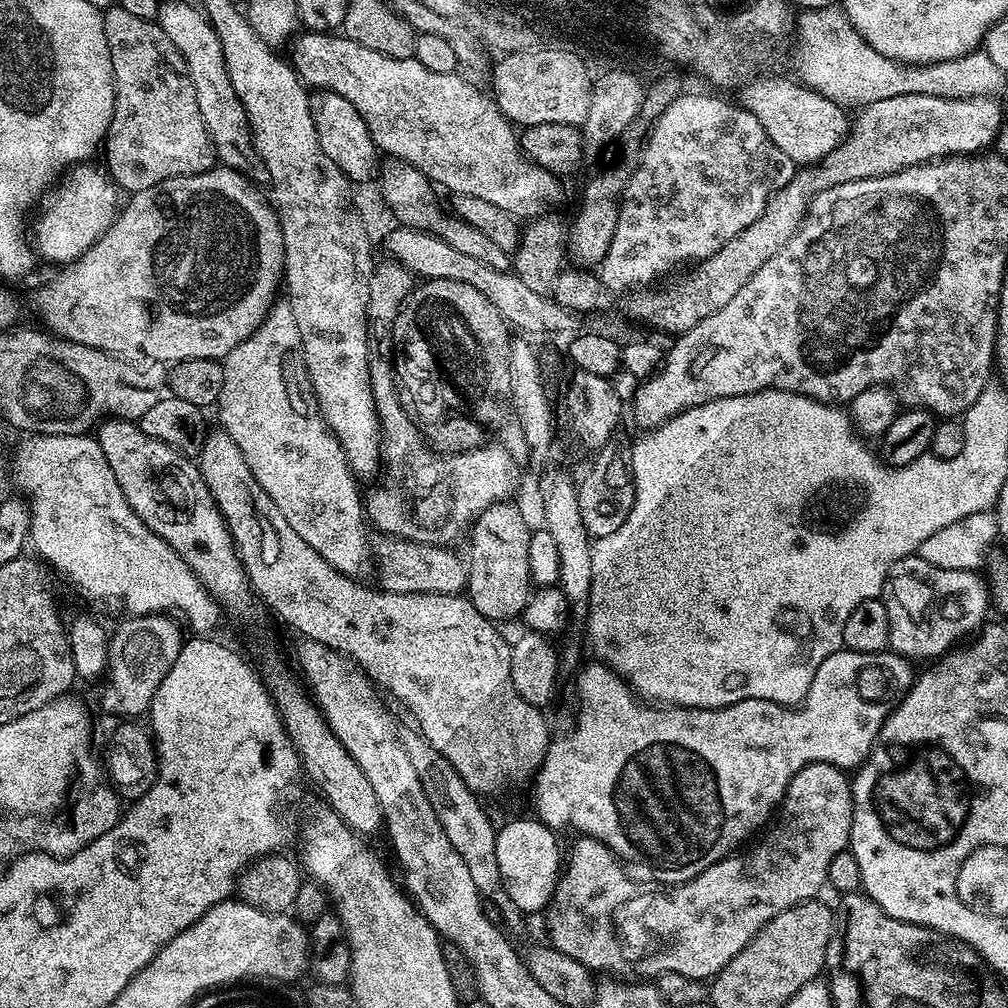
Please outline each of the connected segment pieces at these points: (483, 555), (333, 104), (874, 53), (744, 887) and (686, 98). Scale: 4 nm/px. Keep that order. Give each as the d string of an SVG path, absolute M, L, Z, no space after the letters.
M515 503L491 504L487 510L476 517L470 527L472 541L468 544L466 567L468 600L482 614L482 618L493 622L512 620L523 613L530 597L530 558L528 543L532 532L524 521L524 516L515 508Z
M329 90L313 91L310 99L312 101L312 117L318 134L318 142L322 146L322 150L326 150L326 158L330 158L330 162L334 162L334 166L338 166L338 170L342 170L342 174L347 176L353 185L364 184L367 180L372 179L372 181L375 181L378 176L378 168L376 172L378 149L375 142L372 141L372 135L362 118L362 114L358 114L358 110L354 110L354 106L342 94L334 94Z
M836 6L801 11L794 24L794 38L795 34L797 72L795 75L799 83L841 106L873 104L882 102L882 98L898 98L898 94L930 94L934 98L982 98L983 96L996 98L1001 95L999 92L1003 90L1006 80L1006 73L998 70L998 66L983 50L967 52L956 58L946 58L942 62L933 64L902 65L896 60L878 54L878 50L874 50L874 46L870 46L870 42L864 40L863 34L852 27L847 16Z
M826 762L802 766L802 770L790 778L775 820L759 837L760 844L754 845L749 852L724 856L693 880L667 887L659 882L647 884L644 880L628 876L629 869L607 844L593 836L581 835L576 838L580 840L573 842L569 852L567 849L560 879L556 882L556 892L546 909L551 946L577 959L593 973L609 972L607 975L612 978L652 978L648 976L664 976L673 972L688 980L711 981L759 934L766 922L803 900L821 895L820 887L828 884L830 862L836 854L849 847L852 825L849 773Z
M691 92L680 95L676 101L667 106L665 112L652 124L646 139L643 141L640 159L637 161L632 176L619 200L620 213L618 214L617 229L614 230L613 241L610 242L605 257L598 265L598 279L607 291L608 288L612 292L625 291L624 293L629 290L640 290L651 285L648 284L651 280L656 280L659 276L674 271L679 264L689 263L688 265L691 265L693 262L710 258L710 254L722 250L722 246L726 246L726 242L730 242L730 238L742 234L742 230L749 228L764 213L770 197L778 189L785 188L798 171L795 162L786 154L782 154L782 150L778 150L778 146L774 146L774 142L770 142L766 130L762 130L762 122L758 122L758 118L754 114L747 112L739 103L733 102L731 104L730 101L719 100L716 96L703 96L700 92Z

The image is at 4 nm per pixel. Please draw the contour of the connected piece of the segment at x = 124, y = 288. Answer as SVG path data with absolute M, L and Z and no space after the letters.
M213 166L209 172L193 176L170 178L161 184L155 184L150 190L133 192L127 197L128 205L119 209L111 226L103 236L90 246L77 260L61 267L53 280L48 280L36 292L36 312L44 319L43 327L61 340L73 340L75 344L97 348L113 354L136 354L150 360L175 362L190 358L210 358L223 361L225 356L234 350L261 324L277 299L276 287L281 287L284 275L284 231L280 229L280 218L275 207L267 199L264 200L252 189L250 181L244 177L243 171L223 166Z

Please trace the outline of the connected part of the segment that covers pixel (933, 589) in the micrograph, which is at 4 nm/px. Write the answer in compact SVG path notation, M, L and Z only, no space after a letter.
M919 554L903 556L894 562L884 579L882 593L890 618L891 651L907 656L912 662L928 662L951 652L961 641L971 637L989 619L988 608L990 612L990 593L978 577L976 572L962 574L958 570L930 566Z

